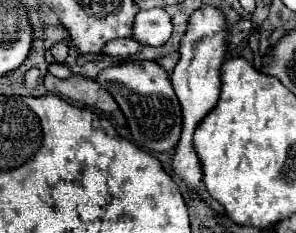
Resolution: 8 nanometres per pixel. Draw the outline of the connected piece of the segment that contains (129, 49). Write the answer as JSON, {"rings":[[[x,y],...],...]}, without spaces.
{"rings":[[[128,36],[128,38],[116,38],[116,42],[108,42],[108,46],[104,46],[104,54],[130,56],[130,54],[138,54],[142,48],[144,48],[144,44],[140,44],[132,36]]]}

